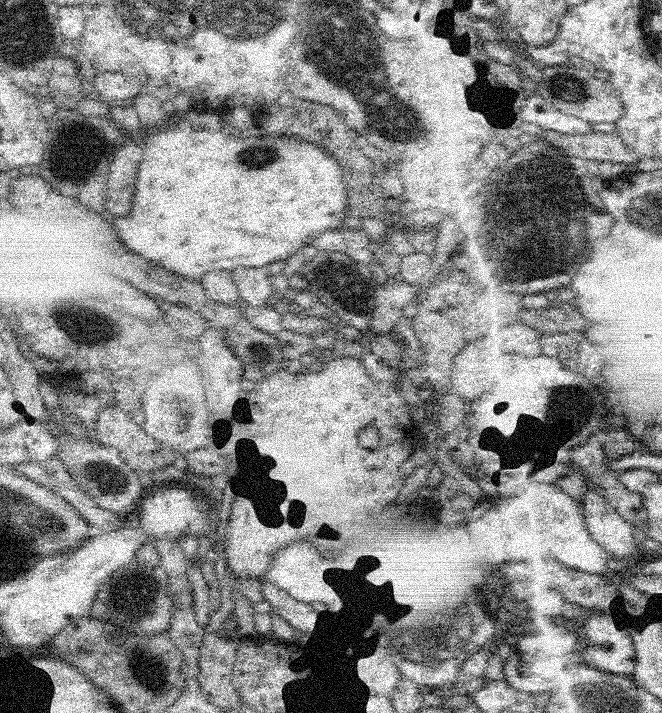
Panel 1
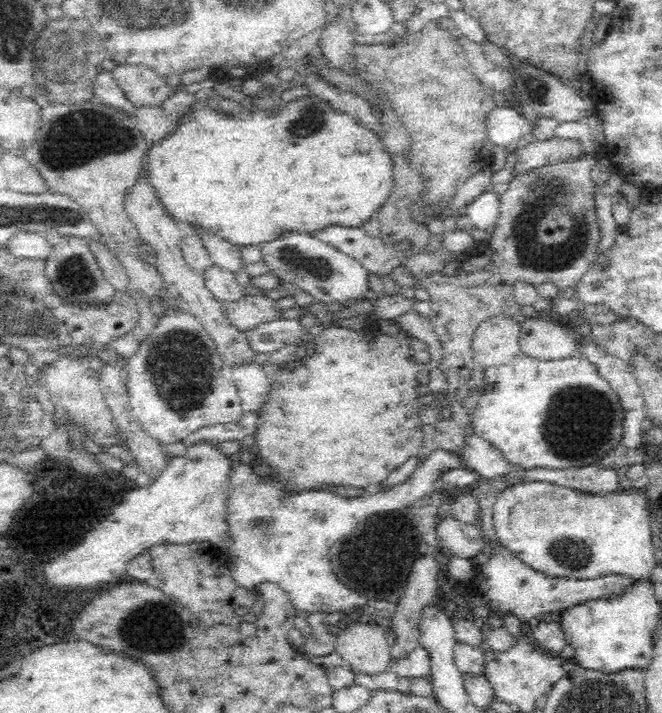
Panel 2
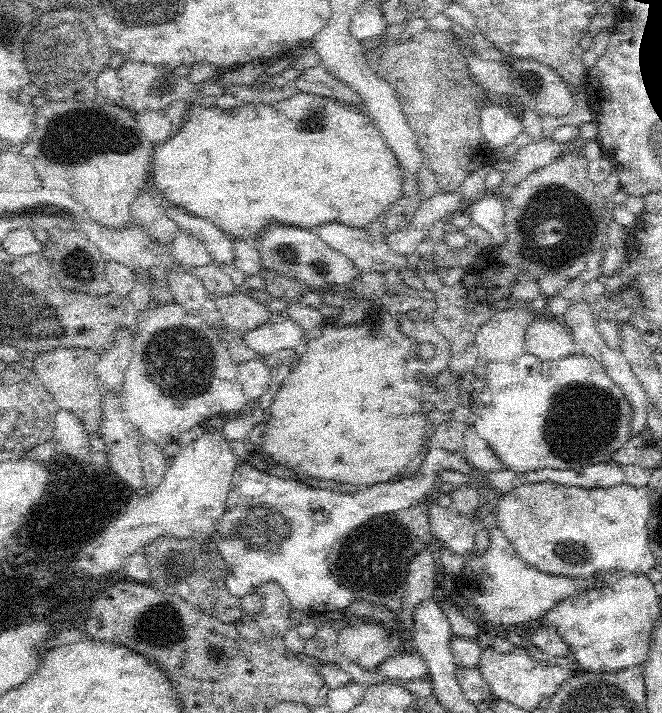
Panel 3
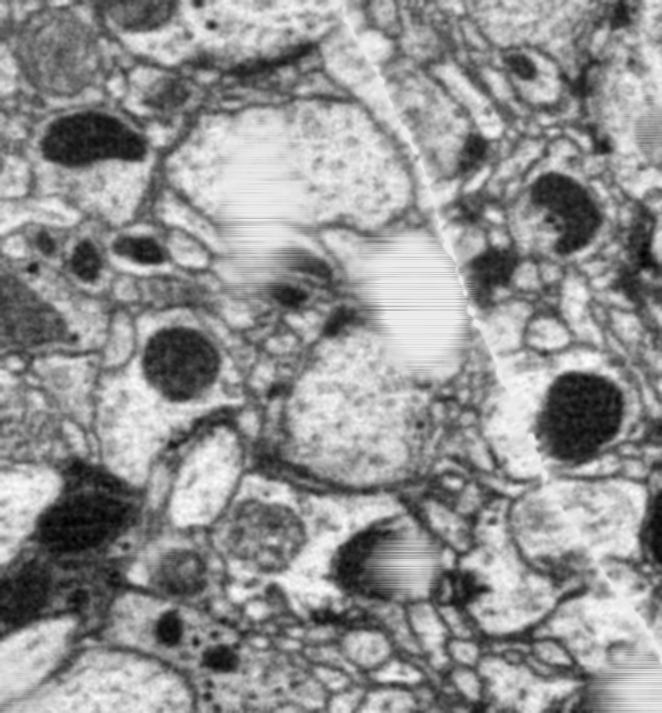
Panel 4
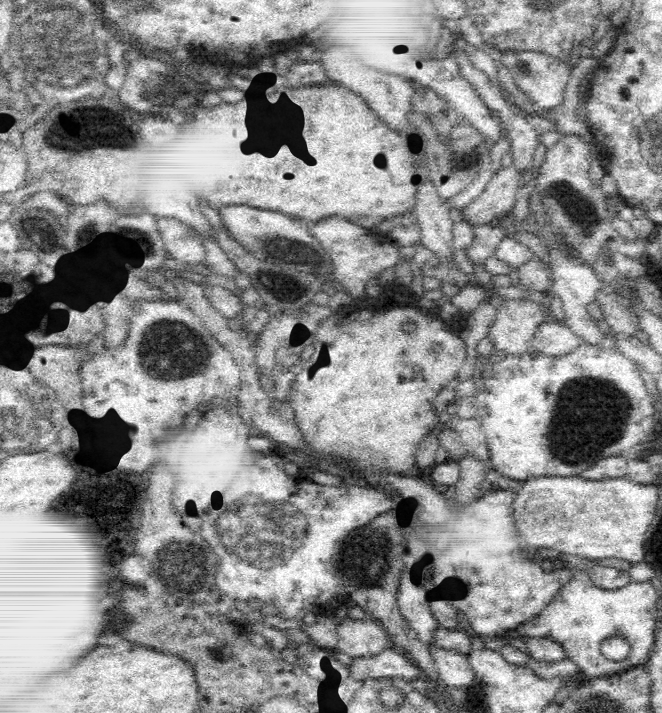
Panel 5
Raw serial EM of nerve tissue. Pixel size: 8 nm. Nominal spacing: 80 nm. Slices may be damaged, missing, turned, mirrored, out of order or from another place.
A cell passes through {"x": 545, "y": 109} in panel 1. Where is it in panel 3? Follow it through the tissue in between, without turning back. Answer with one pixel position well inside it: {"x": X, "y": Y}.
{"x": 500, "y": 127}

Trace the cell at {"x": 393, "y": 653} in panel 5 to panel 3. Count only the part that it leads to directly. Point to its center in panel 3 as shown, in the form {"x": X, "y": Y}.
{"x": 407, "y": 667}

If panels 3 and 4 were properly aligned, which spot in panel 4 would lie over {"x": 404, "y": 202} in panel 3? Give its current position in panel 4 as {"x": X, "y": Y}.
{"x": 408, "y": 208}

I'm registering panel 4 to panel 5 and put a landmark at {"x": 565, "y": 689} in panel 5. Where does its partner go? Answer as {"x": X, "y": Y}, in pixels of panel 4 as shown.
{"x": 568, "y": 695}

